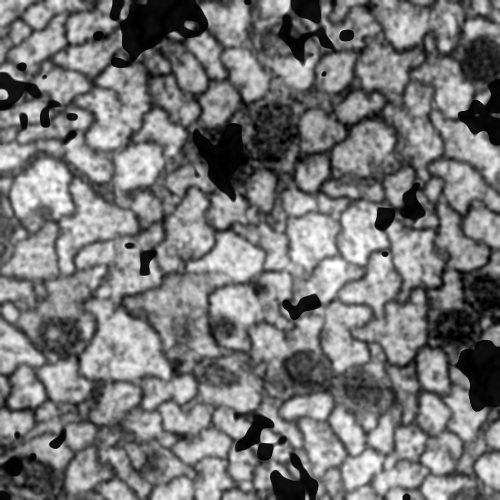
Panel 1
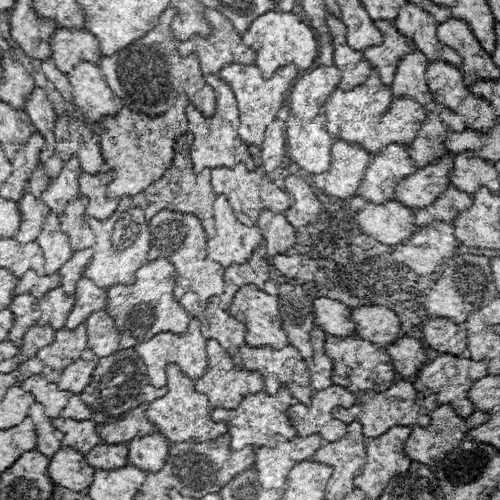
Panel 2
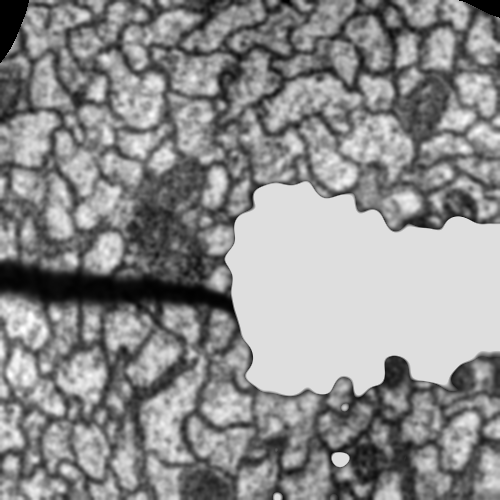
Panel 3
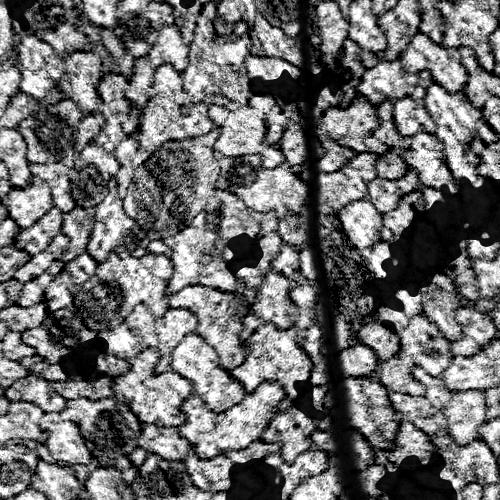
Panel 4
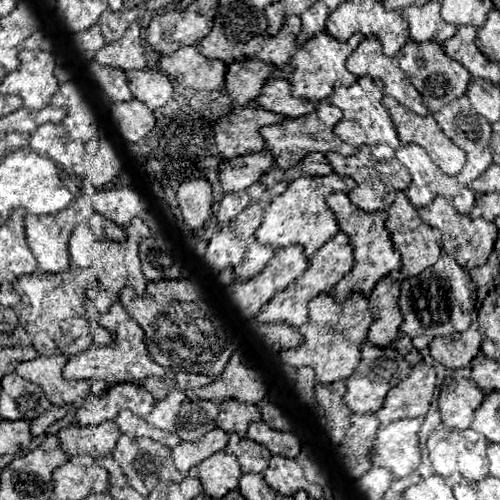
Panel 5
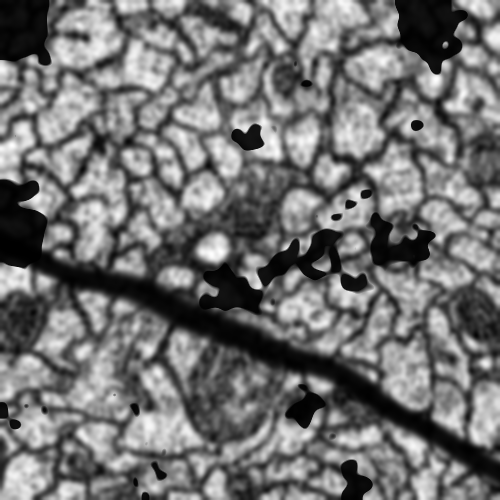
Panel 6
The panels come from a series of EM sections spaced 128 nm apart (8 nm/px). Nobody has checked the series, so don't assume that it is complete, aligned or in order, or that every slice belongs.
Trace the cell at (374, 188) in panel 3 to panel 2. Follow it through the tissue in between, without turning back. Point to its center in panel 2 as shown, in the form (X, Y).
(188, 352)

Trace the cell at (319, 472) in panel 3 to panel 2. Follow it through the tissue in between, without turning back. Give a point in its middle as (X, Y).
(117, 17)

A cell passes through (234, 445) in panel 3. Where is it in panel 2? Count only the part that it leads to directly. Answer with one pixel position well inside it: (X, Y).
(224, 46)

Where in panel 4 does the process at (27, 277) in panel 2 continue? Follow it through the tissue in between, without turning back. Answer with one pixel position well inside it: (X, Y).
(32, 240)

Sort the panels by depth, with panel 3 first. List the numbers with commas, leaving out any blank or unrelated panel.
3, 4, 5, 6, 1, 2

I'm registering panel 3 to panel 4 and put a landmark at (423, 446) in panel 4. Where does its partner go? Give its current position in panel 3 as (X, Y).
(76, 47)

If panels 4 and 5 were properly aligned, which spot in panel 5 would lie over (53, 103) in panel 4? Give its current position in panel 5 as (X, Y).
(117, 469)

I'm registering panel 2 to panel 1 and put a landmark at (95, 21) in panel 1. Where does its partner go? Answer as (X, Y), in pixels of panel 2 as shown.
(451, 84)

